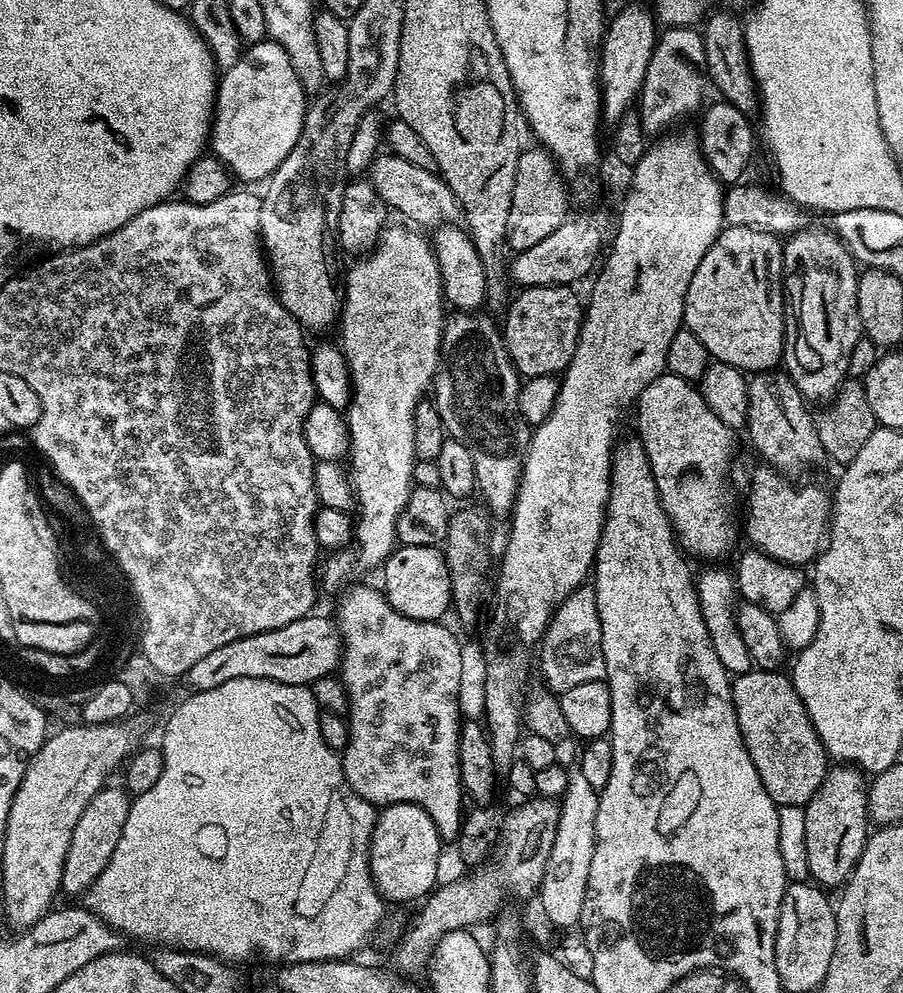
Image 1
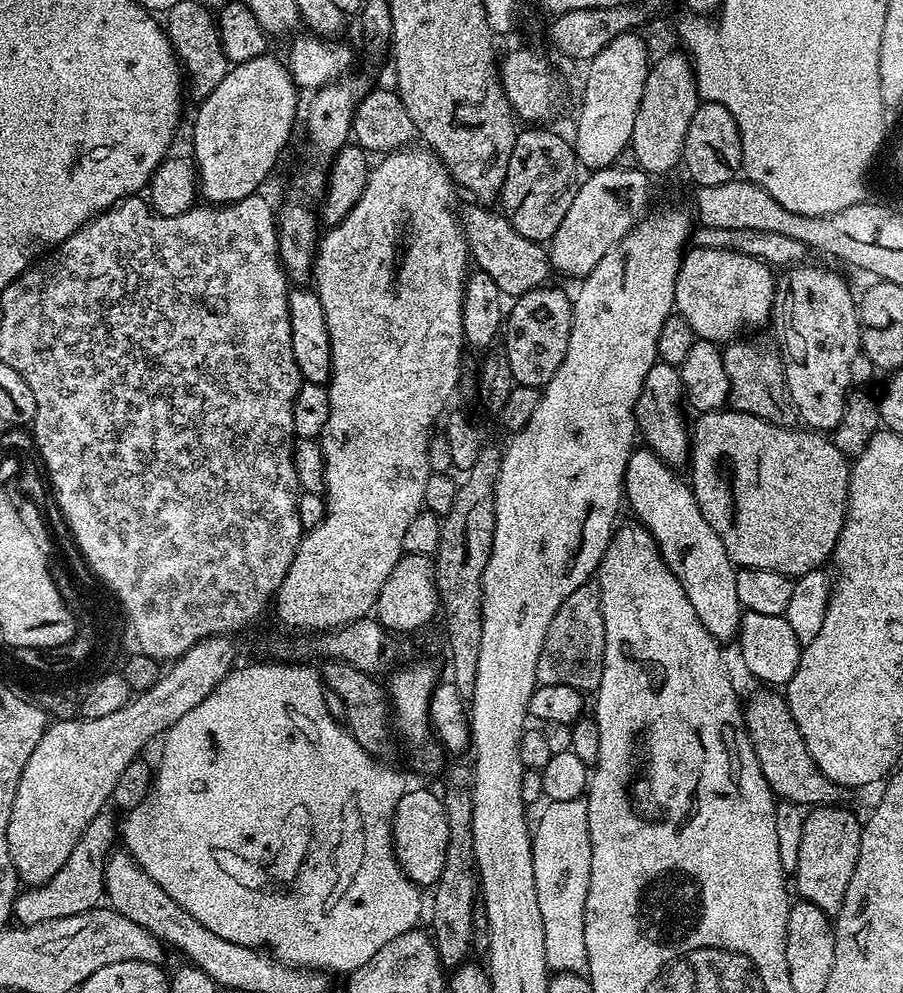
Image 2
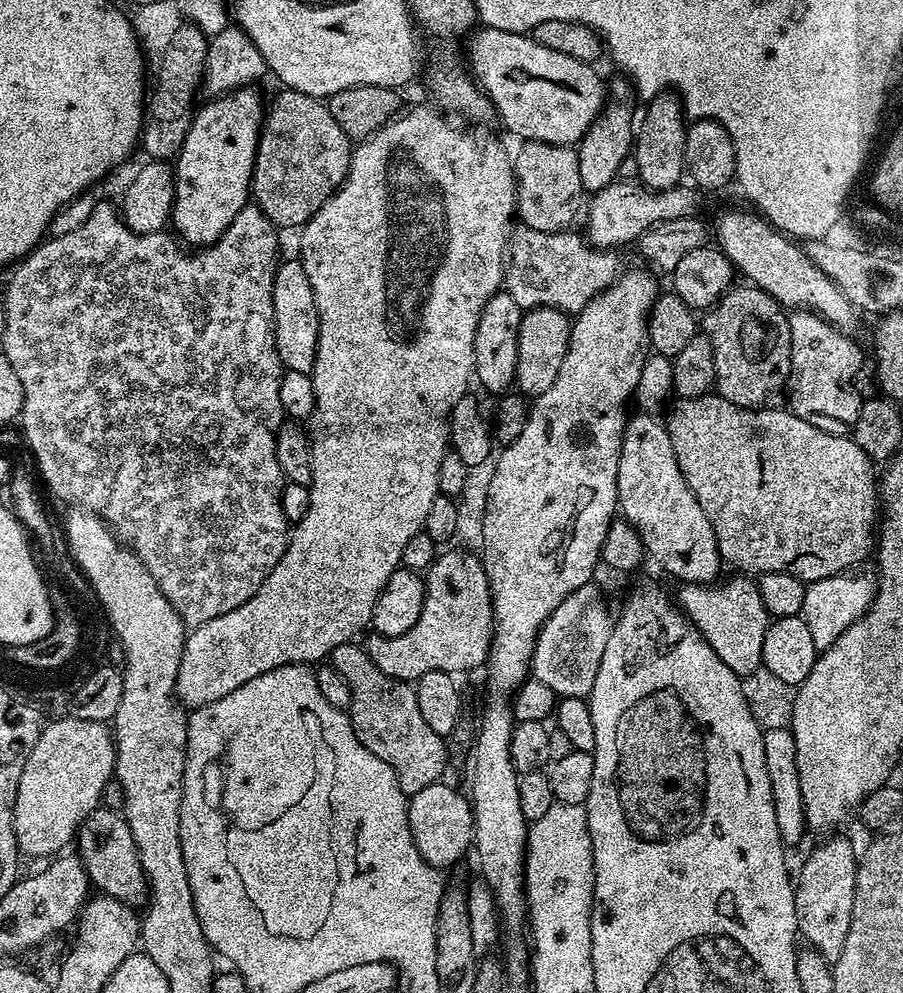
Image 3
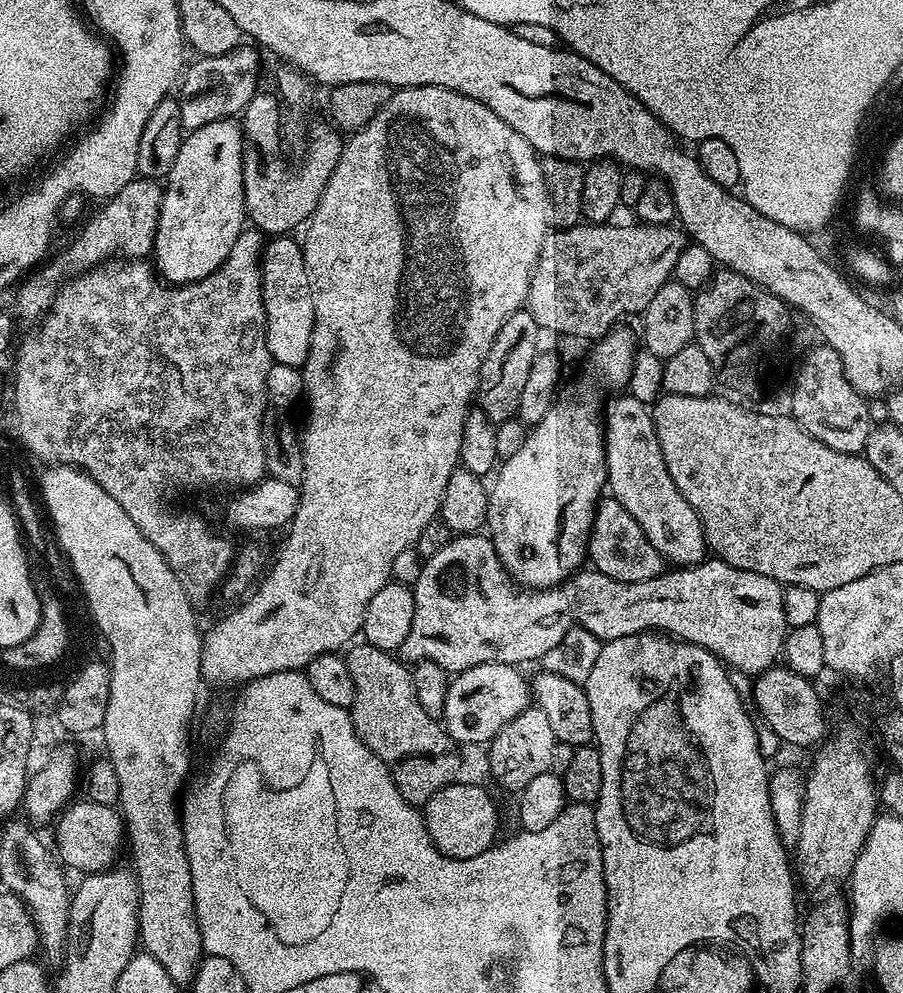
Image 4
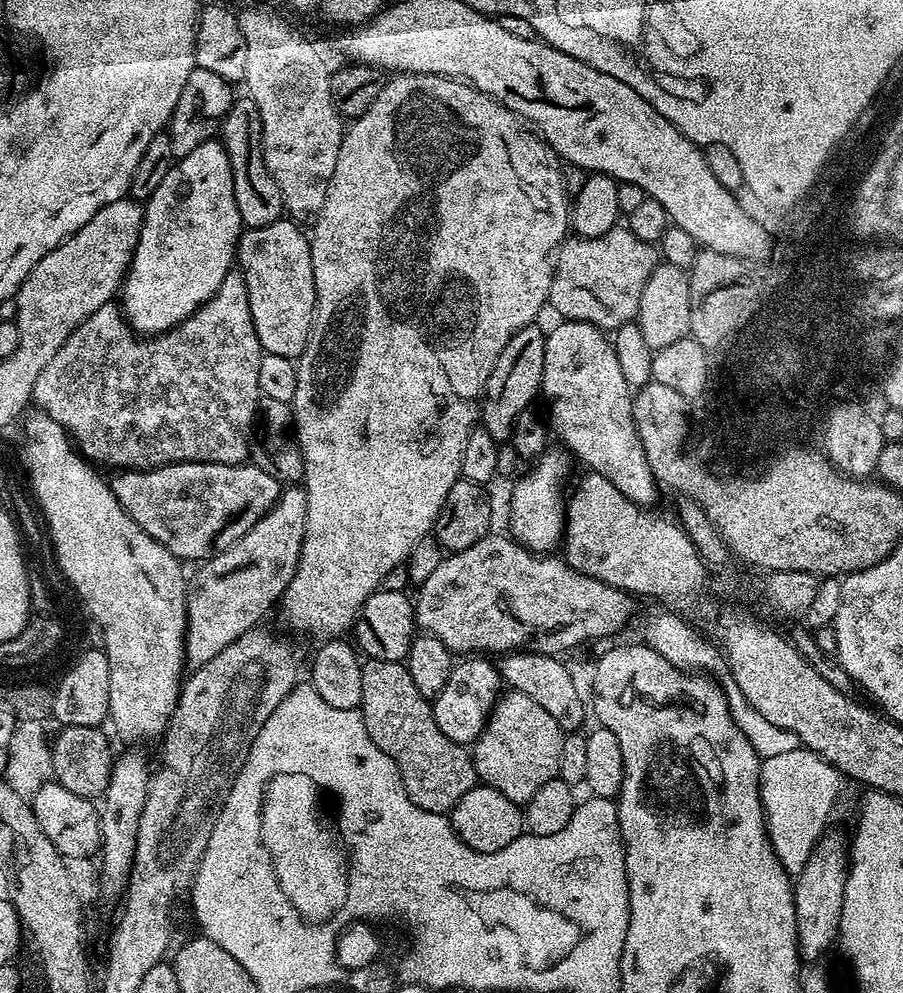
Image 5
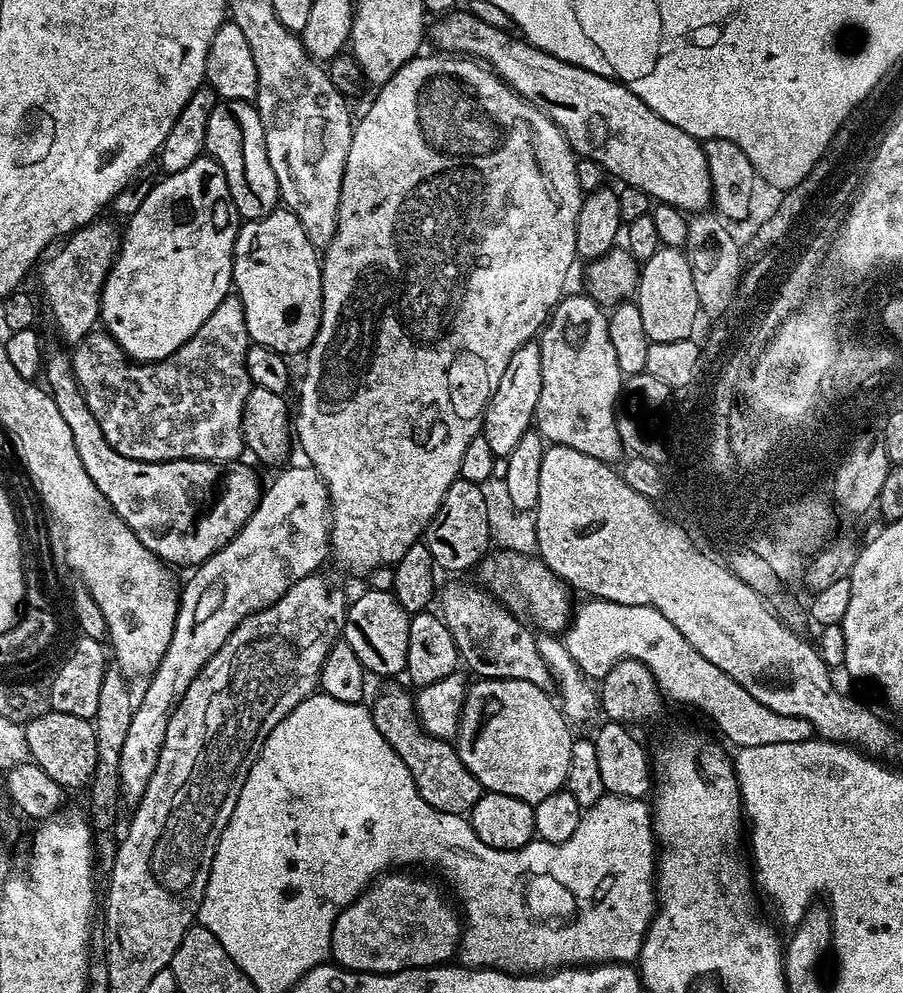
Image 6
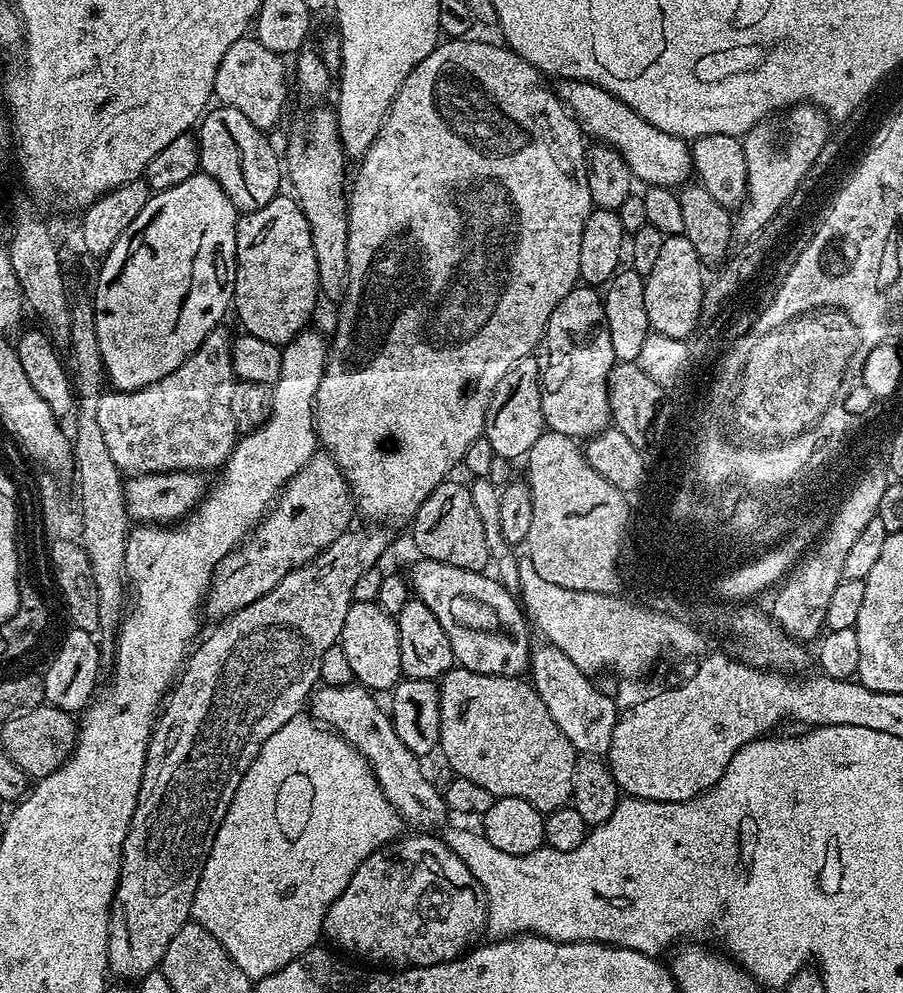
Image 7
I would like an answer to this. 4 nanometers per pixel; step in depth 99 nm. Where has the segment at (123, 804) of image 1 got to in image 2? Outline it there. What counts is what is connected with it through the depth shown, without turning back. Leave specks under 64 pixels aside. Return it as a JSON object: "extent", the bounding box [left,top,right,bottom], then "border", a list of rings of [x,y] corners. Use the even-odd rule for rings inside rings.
{"extent":[14,811,118,925],"border":[[[107,811],[100,812],[92,819],[90,826],[86,826],[82,838],[78,838],[78,846],[74,846],[70,858],[66,858],[66,866],[62,866],[45,884],[29,887],[24,890],[28,892],[21,891],[17,895],[14,916],[21,925],[82,914],[105,899],[104,867],[114,851],[112,843],[118,840],[118,820],[108,815]]]}

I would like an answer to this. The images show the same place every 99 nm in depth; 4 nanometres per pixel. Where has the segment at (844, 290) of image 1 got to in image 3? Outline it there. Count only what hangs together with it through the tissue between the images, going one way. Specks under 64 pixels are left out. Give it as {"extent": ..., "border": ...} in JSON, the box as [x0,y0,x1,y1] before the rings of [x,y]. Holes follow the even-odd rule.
{"extent":[786,310,862,436],"border":[[[796,310],[788,316],[790,326],[790,374],[786,389],[786,404],[791,412],[802,422],[810,422],[810,426],[818,426],[818,430],[826,430],[830,434],[846,436],[851,433],[855,424],[862,399],[855,388],[855,374],[862,363],[860,348],[851,340],[847,331],[836,328],[828,321],[807,310]]]}

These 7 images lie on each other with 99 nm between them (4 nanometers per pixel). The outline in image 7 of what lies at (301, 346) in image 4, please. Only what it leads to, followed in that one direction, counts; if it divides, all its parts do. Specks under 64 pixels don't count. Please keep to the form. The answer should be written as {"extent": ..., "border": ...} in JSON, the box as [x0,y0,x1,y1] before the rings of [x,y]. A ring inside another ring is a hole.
{"extent":[234,194,321,346],"border":[[[278,194],[262,210],[237,219],[234,316],[236,312],[247,335],[277,346],[290,343],[309,327],[308,319],[315,314],[316,299],[321,296],[310,222],[295,198]]]}

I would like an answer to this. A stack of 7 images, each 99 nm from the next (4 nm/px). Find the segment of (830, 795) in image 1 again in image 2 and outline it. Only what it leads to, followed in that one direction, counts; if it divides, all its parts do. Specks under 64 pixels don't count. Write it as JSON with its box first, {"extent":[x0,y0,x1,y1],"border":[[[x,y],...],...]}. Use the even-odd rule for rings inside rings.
{"extent":[794,804,862,914],"border":[[[825,804],[816,806],[811,809],[812,812],[804,816],[804,825],[802,826],[801,845],[798,848],[798,860],[794,873],[796,879],[796,888],[794,884],[794,892],[796,892],[801,901],[805,904],[813,904],[818,906],[818,910],[835,914],[840,911],[844,895],[846,894],[846,886],[850,886],[850,878],[856,869],[858,862],[858,846],[860,845],[860,830],[862,827],[861,817],[856,817],[851,812],[852,808],[837,804]]]}

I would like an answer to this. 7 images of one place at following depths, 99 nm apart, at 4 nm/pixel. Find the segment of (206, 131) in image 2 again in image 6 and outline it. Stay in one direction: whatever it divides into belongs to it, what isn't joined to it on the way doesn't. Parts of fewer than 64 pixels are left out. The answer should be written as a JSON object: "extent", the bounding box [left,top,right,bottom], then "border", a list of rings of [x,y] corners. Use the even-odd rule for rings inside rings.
{"extent":[99,154,238,364],"border":[[[201,154],[194,162],[190,162],[190,166],[186,166],[186,170],[167,173],[163,178],[157,179],[150,194],[146,194],[146,202],[142,202],[142,206],[138,206],[134,215],[127,217],[125,224],[128,225],[123,225],[122,228],[120,251],[116,253],[116,261],[112,263],[112,269],[102,290],[99,323],[102,325],[103,331],[107,332],[114,342],[118,342],[118,346],[126,353],[129,360],[142,364],[156,364],[160,360],[170,358],[170,354],[174,354],[174,350],[178,350],[183,344],[190,342],[190,338],[194,338],[194,334],[198,334],[202,322],[206,322],[206,318],[210,318],[210,314],[214,314],[214,310],[218,310],[218,306],[233,291],[232,251],[236,245],[238,217],[234,202],[230,198],[230,186],[226,182],[226,174],[222,174],[222,166],[218,166],[218,162],[211,156]]]}

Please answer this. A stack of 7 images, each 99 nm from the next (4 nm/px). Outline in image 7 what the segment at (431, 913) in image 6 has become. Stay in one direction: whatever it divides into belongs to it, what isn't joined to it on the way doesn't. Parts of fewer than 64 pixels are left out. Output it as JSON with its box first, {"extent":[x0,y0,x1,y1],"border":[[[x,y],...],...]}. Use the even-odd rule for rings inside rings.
{"extent":[322,835,488,970],"border":[[[401,835],[370,854],[370,858],[366,858],[362,866],[358,866],[346,890],[342,890],[330,910],[326,910],[322,936],[325,941],[329,940],[329,945],[337,944],[332,946],[341,953],[349,952],[344,953],[349,957],[357,956],[352,957],[357,961],[399,970],[425,968],[457,960],[481,939],[480,935],[485,935],[488,926],[488,899],[478,878],[470,874],[466,862],[462,862],[462,858],[458,858],[458,854],[454,854],[454,850],[450,850],[439,835],[414,835],[418,836]]]}

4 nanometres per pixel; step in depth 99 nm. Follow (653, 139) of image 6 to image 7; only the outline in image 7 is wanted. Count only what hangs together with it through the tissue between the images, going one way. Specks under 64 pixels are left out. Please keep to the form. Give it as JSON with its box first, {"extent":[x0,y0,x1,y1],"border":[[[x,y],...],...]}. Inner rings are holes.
{"extent":[558,80,693,189],"border":[[[560,80],[558,86],[560,99],[568,105],[568,111],[575,116],[581,129],[591,139],[593,136],[593,141],[603,142],[620,152],[633,177],[639,183],[641,180],[641,185],[675,189],[693,175],[692,153],[685,141],[679,140],[674,134],[658,130],[658,126],[650,126],[646,118],[630,110],[626,102],[614,98],[614,94],[610,94],[605,88],[599,88],[585,80]]]}

